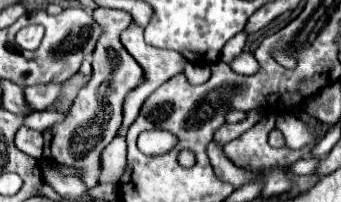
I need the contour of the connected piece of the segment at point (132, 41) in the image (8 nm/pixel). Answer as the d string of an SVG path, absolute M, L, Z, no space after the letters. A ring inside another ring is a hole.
M134 22L124 30L122 34L122 44L126 46L126 50L132 54L132 58L140 64L140 68L144 70L144 80L140 86L136 86L124 100L124 110L122 110L122 126L118 130L118 136L126 136L128 132L128 126L132 126L132 122L138 118L138 112L142 108L142 104L146 102L146 98L158 88L162 86L166 80L170 80L174 74L180 74L184 72L184 66L186 66L186 58L182 54L178 54L176 50L160 50L160 48L154 48L154 46L148 46L144 42L144 30L140 26L136 26Z

